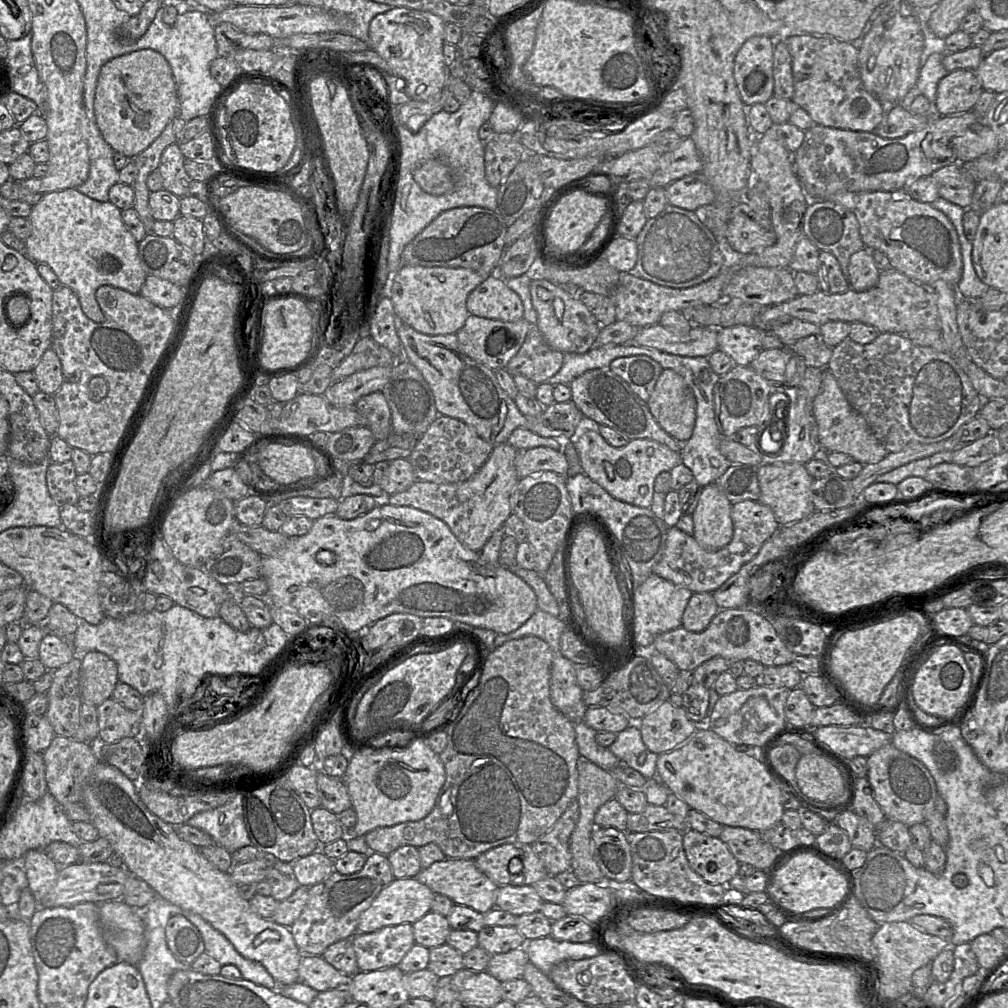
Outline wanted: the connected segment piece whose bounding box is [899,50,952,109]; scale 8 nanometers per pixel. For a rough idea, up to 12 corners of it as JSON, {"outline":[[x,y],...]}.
{"outline":[[944,50],[932,52],[919,71],[916,85],[899,103],[910,109],[919,94],[934,105],[938,82],[948,73]]}

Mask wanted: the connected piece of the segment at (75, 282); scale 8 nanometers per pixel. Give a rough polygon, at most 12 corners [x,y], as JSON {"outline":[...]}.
{"outline":[[43,194],[26,255],[101,323],[103,285],[140,294],[146,273],[111,202]]}

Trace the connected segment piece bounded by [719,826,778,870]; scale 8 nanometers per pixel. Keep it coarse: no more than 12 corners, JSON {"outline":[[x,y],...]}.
{"outline":[[722,826],[719,839],[739,863],[766,869],[777,849],[760,833]]}

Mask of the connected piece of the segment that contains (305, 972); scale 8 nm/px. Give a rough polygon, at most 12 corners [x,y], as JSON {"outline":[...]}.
{"outline":[[302,954],[299,981],[318,992],[345,988],[347,976],[322,956]]}

